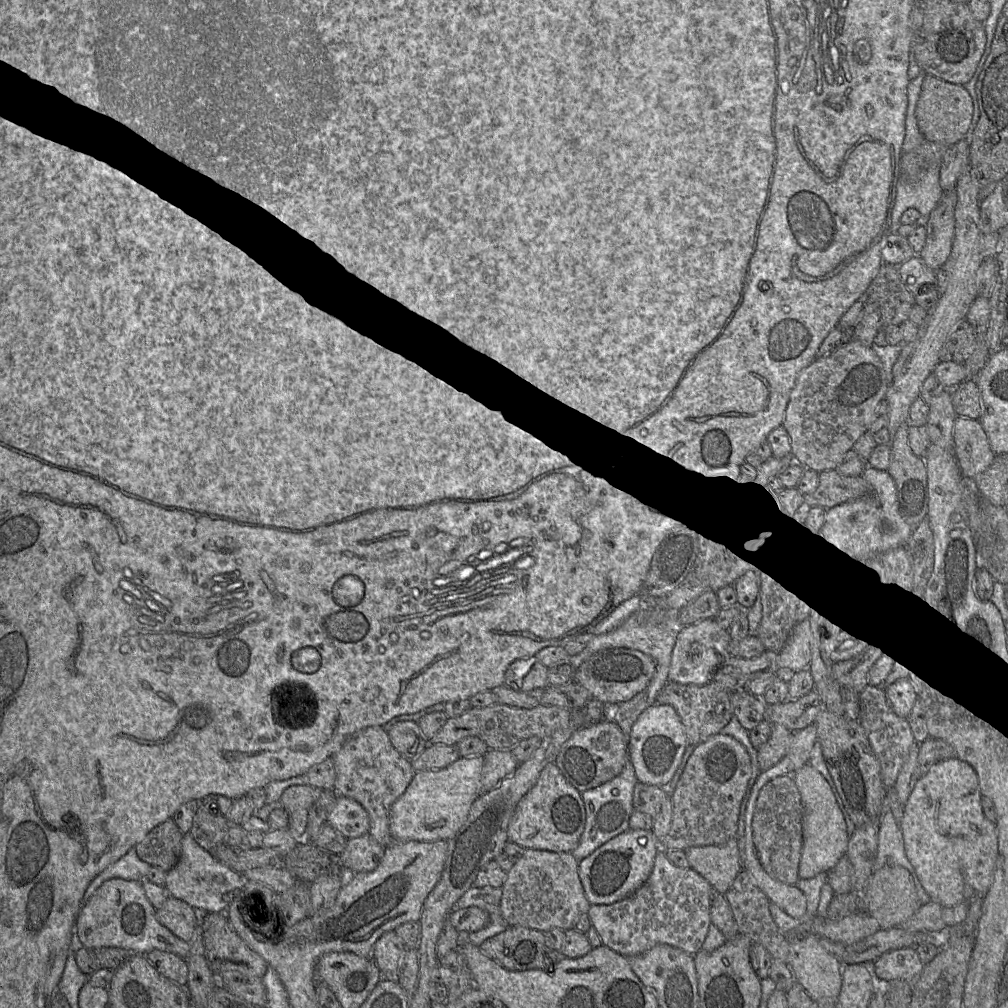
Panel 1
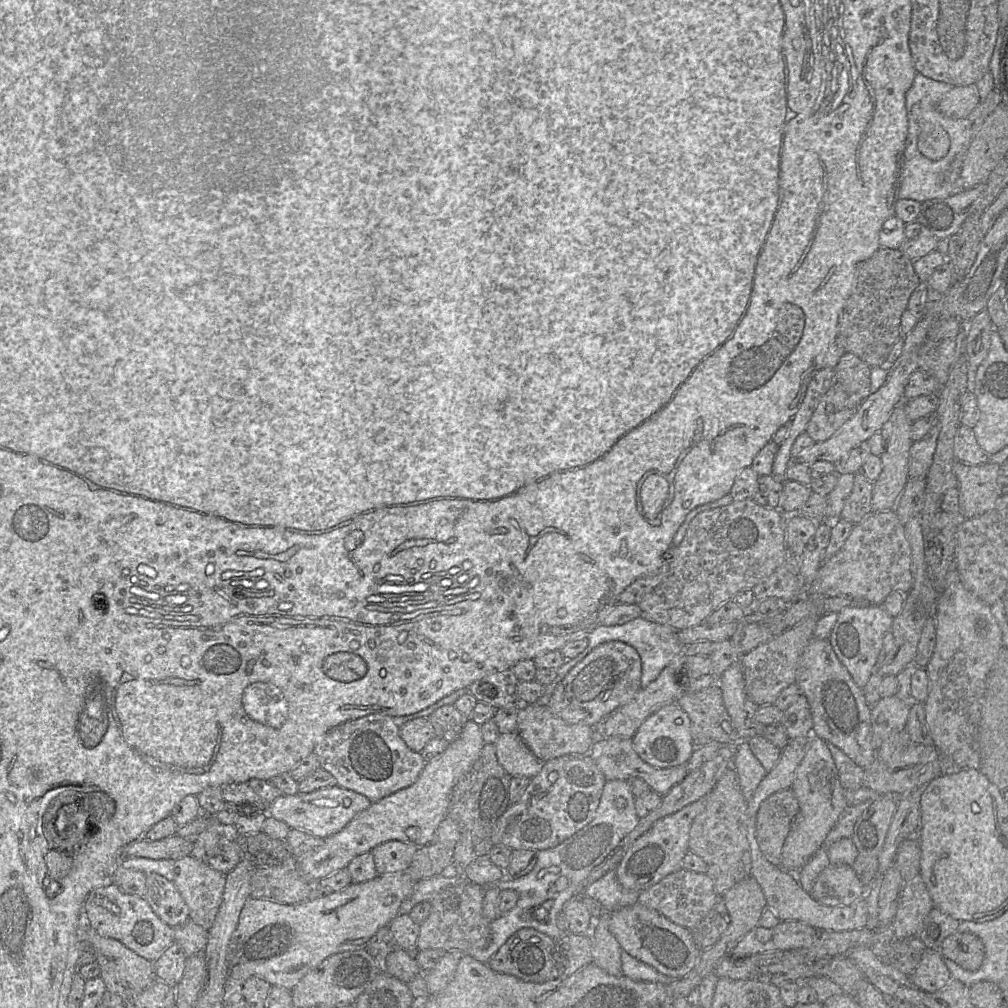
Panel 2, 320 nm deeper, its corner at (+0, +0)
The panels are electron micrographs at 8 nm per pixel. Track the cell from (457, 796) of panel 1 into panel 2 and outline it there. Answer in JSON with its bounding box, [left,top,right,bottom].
[296,718,484,880]

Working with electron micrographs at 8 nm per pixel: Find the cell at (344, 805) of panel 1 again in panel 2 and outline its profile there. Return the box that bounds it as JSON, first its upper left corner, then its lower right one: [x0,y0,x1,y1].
[265,784,372,839]

